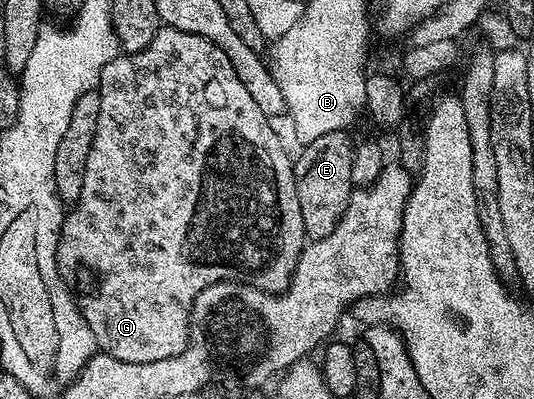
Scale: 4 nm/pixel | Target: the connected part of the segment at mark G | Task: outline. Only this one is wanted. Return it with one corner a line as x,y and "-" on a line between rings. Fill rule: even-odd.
165,24
154,35
150,47
137,53
117,55
100,76
98,86
102,111
98,111
98,131
86,159
86,175
82,179
82,195
67,210
60,223
60,238
56,248
56,266
60,278
72,290
76,306
94,331
97,350
108,353
122,363
158,363
178,355
188,346
188,320
192,317
194,299
206,287
219,281
237,281
267,293
282,293
292,281
292,272
304,250
306,238
302,227
302,207
298,207
296,170
293,158
288,158
274,126
264,114
265,106
242,87
242,79
234,71
226,51
202,35
190,35
175,24

